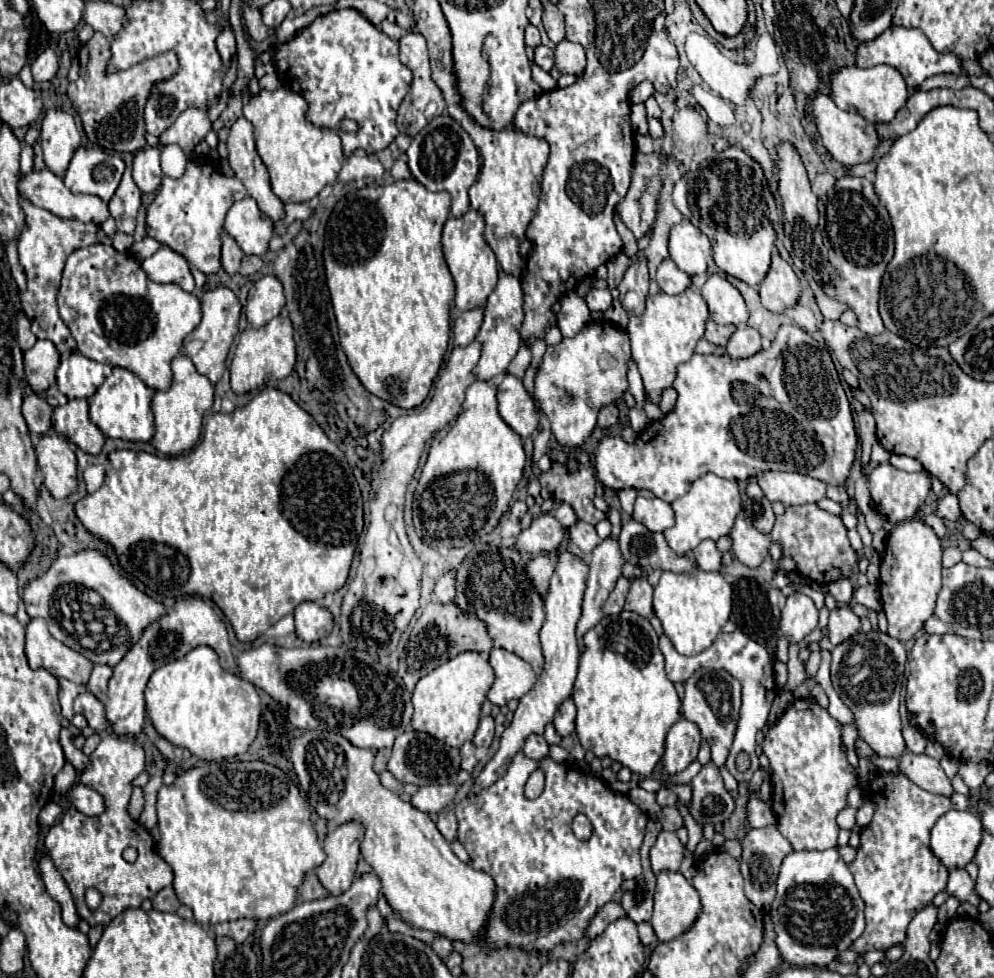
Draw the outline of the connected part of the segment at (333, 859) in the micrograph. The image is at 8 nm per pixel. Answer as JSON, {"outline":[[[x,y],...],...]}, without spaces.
{"outline":[[[351,821],[327,833],[323,843],[323,851],[327,857],[315,871],[319,883],[331,895],[341,895],[351,887],[355,879],[355,867],[359,859],[359,843],[363,839],[363,831],[365,829],[359,823]]]}

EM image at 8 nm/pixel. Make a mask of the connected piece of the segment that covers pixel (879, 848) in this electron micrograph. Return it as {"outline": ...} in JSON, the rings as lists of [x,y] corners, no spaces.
{"outline":[[[903,773],[875,775],[867,787],[867,797],[875,803],[875,815],[871,823],[861,829],[857,857],[847,865],[865,901],[867,927],[851,947],[861,955],[903,943],[913,913],[929,905],[933,897],[945,889],[949,875],[945,865],[929,849],[929,833],[935,821],[951,809],[949,797],[917,787]]]}

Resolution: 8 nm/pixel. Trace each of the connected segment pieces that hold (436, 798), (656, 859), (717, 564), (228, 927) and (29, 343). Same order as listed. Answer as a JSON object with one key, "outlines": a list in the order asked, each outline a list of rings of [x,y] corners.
{"outlines":[[[[431,783],[421,787],[413,797],[411,797],[411,805],[423,813],[429,813],[429,811],[443,811],[451,801],[453,801],[457,789],[454,784],[450,784],[450,788],[447,791],[443,785],[437,783]]],[[[661,831],[657,835],[655,845],[651,847],[651,865],[653,871],[659,873],[661,869],[679,871],[683,861],[683,845],[679,843],[675,831]]],[[[701,541],[693,549],[695,561],[703,571],[719,571],[721,569],[721,551],[715,547],[715,541]]],[[[239,919],[239,921],[221,923],[221,925],[211,927],[211,929],[215,931],[215,935],[227,935],[227,937],[233,937],[239,943],[243,943],[251,935],[251,931],[255,929],[255,925],[257,925],[255,919]]],[[[23,313],[17,315],[17,341],[19,341],[19,345],[21,345],[23,351],[27,351],[29,347],[33,347],[33,343],[37,341],[37,337],[29,329],[29,319]]]]}

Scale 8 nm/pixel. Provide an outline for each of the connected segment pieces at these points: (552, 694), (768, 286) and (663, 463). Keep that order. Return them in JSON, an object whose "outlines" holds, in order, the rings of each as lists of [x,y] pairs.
{"outlines":[[[[559,551],[555,573],[551,577],[551,587],[549,587],[549,593],[545,599],[545,625],[541,629],[541,645],[543,645],[543,655],[545,655],[543,673],[539,675],[533,689],[521,697],[515,717],[501,737],[499,751],[485,765],[481,775],[475,779],[471,793],[479,793],[479,791],[487,789],[489,785],[493,785],[505,773],[511,757],[521,751],[527,735],[531,735],[531,733],[541,735],[545,725],[553,719],[559,703],[563,703],[567,697],[571,697],[575,675],[577,675],[577,663],[579,663],[579,643],[577,643],[575,627],[581,617],[581,603],[583,603],[587,573],[589,573],[589,565],[583,557],[579,557],[571,551]]],[[[773,249],[771,267],[759,285],[759,295],[761,303],[773,313],[783,313],[787,307],[799,301],[799,279],[793,273],[791,265],[785,259],[781,259],[777,249]]],[[[781,325],[777,331],[777,337],[773,339],[769,349],[759,351],[757,355],[751,355],[747,359],[731,359],[729,355],[699,355],[695,353],[687,363],[683,363],[677,371],[673,389],[677,391],[677,403],[673,407],[673,411],[669,411],[663,419],[659,421],[651,421],[641,437],[635,439],[635,443],[627,443],[621,437],[603,437],[595,449],[595,473],[597,479],[603,483],[603,487],[621,491],[621,489],[647,489],[651,491],[655,497],[665,499],[667,503],[673,503],[677,497],[681,497],[689,485],[699,479],[705,473],[715,473],[719,477],[725,479],[735,479],[735,481],[747,481],[749,477],[757,477],[761,471],[799,471],[803,473],[803,465],[809,477],[815,477],[827,485],[837,485],[837,483],[845,483],[849,477],[849,469],[855,461],[855,447],[857,447],[857,435],[855,435],[855,427],[853,427],[853,417],[851,417],[851,409],[849,409],[849,401],[845,397],[845,391],[839,383],[839,375],[835,371],[835,365],[831,361],[831,355],[827,351],[827,347],[823,347],[821,343],[817,343],[809,333],[805,333],[801,327],[797,325]]]]}

